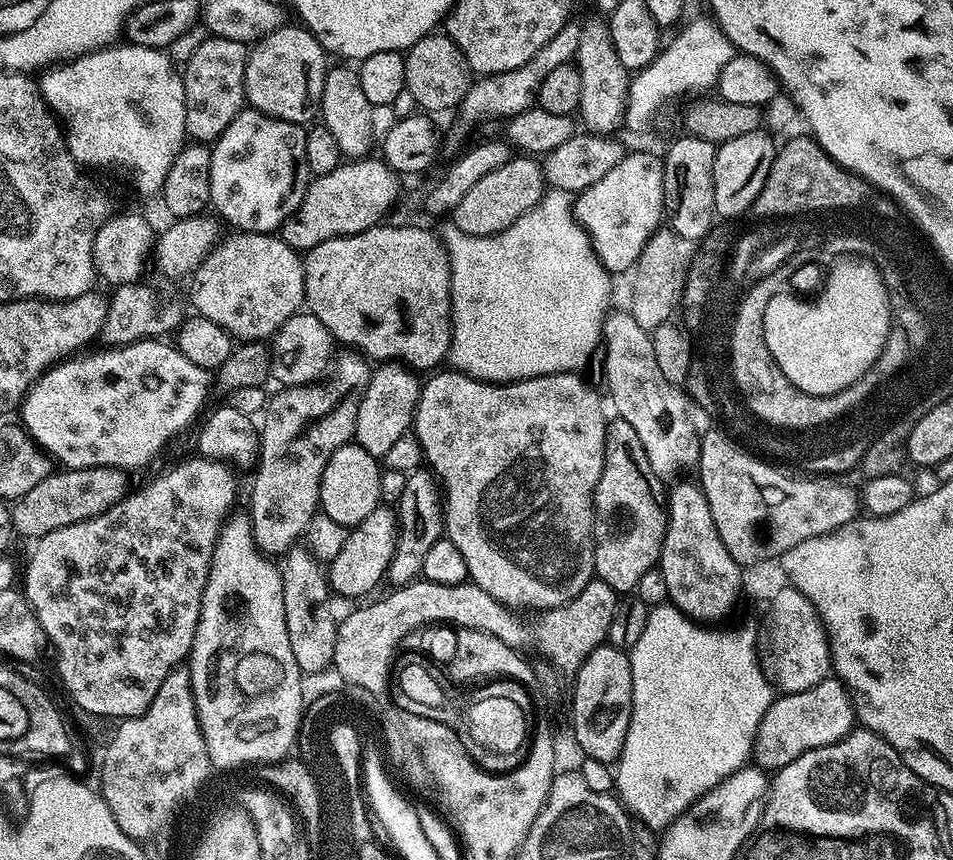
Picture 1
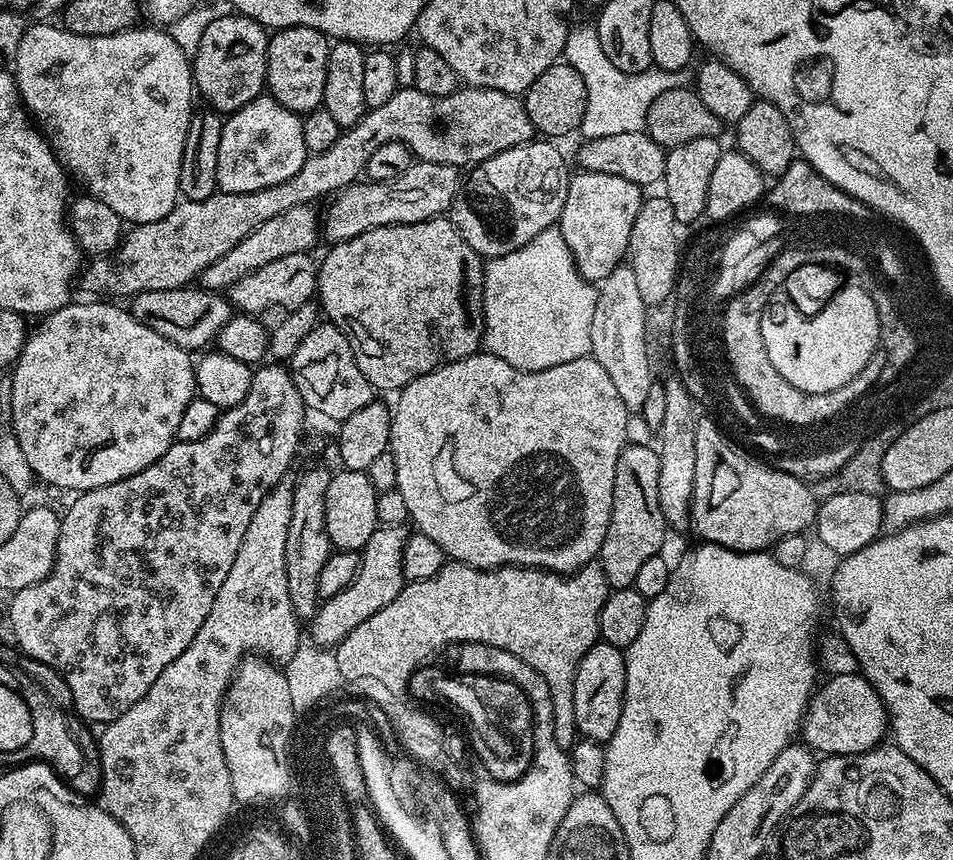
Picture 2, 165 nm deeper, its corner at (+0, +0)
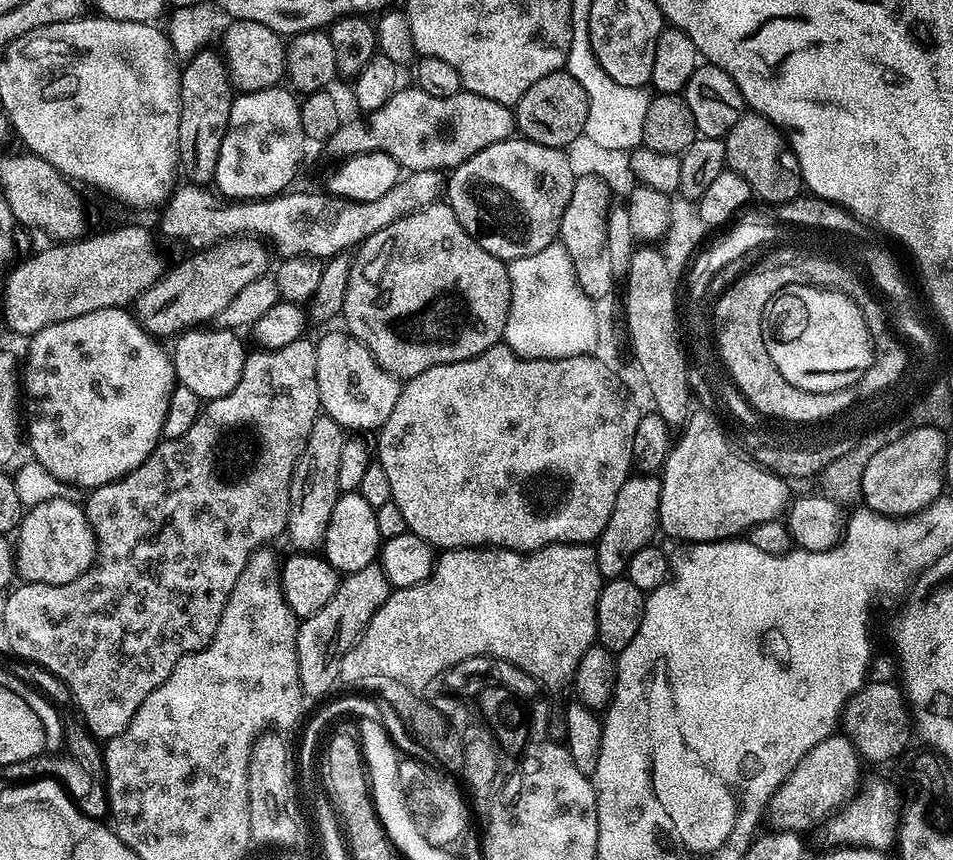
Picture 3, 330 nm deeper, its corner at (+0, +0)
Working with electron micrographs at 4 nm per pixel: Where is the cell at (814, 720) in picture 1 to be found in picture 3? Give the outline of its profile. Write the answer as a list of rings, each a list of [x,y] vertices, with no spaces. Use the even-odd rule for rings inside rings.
[[[865,683],[848,700],[848,707],[842,717],[842,728],[867,763],[869,760],[872,764],[884,764],[902,755],[912,736],[914,740],[914,721],[905,693],[897,685],[896,689],[892,684],[872,683]]]

